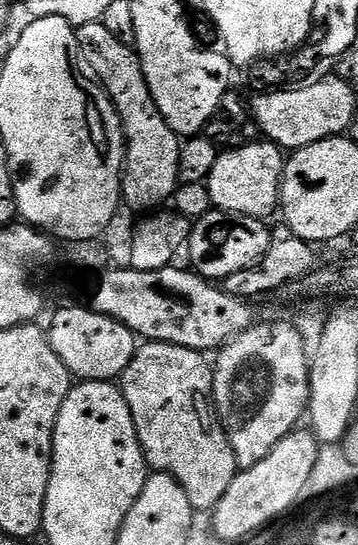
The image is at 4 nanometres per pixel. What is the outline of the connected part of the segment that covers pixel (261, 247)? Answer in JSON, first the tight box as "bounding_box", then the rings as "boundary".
{"bounding_box":[187,211,271,283],"boundary":[[[216,211],[196,218],[192,222],[187,242],[188,264],[192,272],[207,281],[221,283],[226,277],[235,275],[235,271],[247,271],[255,267],[255,263],[267,255],[271,229],[265,225],[268,224],[260,217],[236,217]]]}

